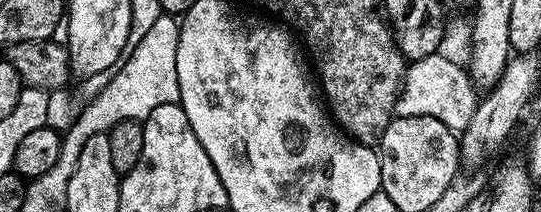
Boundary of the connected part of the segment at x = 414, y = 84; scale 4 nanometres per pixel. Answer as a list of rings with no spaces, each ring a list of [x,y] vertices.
[[[445,53],[429,55],[423,59],[413,60],[406,68],[406,77],[402,80],[402,92],[394,106],[395,116],[404,117],[436,117],[436,121],[444,121],[450,130],[461,133],[472,120],[480,100],[474,82],[470,80],[467,68],[453,63]]]

